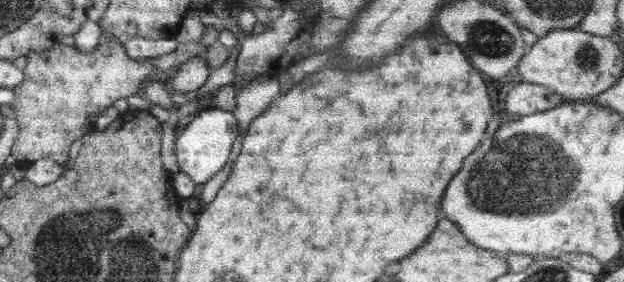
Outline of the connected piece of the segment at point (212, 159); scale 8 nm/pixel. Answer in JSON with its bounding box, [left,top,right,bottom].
[175,106,238,184]

